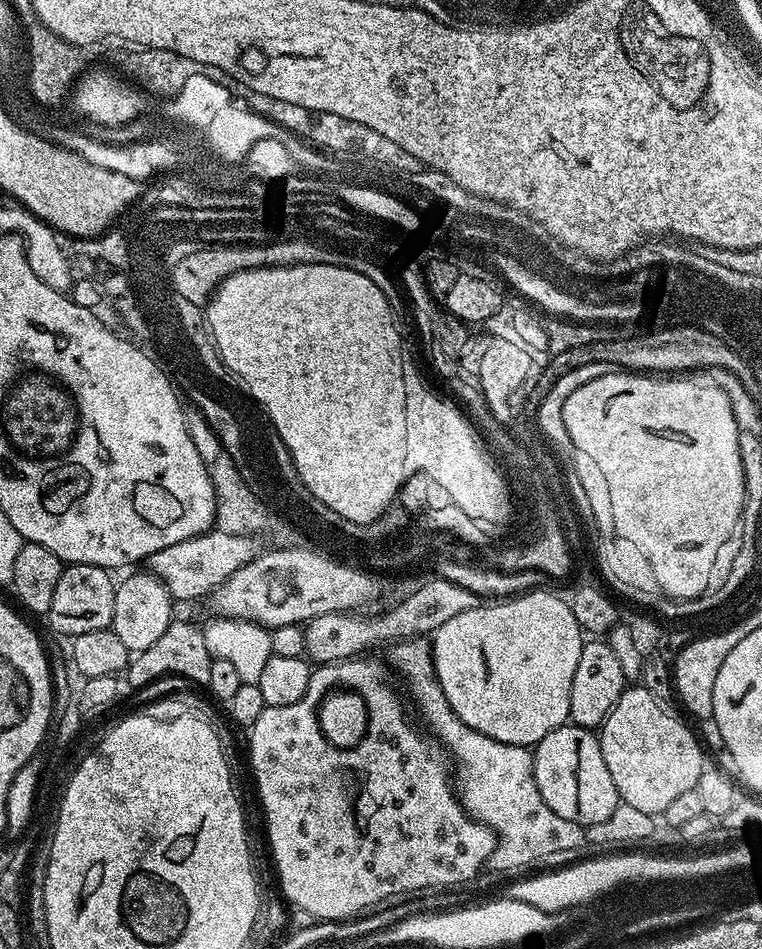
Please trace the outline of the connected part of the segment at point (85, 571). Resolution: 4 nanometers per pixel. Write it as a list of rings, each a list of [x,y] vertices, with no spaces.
[[[69,564],[61,571],[58,586],[54,586],[54,599],[46,613],[48,624],[65,638],[86,634],[89,630],[102,630],[112,627],[114,618],[114,598],[117,581],[107,568],[89,564]]]

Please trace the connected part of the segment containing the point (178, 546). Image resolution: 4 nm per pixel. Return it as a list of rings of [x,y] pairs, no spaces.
[[[206,530],[202,535],[176,542],[174,546],[158,548],[154,555],[148,557],[146,568],[168,587],[168,593],[175,601],[207,597],[230,574],[234,574],[258,554],[258,547],[251,538],[248,534],[232,535]]]

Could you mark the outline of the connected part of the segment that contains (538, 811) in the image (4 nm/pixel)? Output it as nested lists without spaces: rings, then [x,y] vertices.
[[[424,638],[405,639],[393,643],[390,650],[392,664],[404,675],[408,692],[424,719],[423,727],[441,745],[448,744],[446,752],[454,765],[454,791],[460,807],[472,819],[485,824],[496,834],[489,869],[510,872],[550,854],[562,854],[585,847],[585,827],[554,814],[554,810],[546,806],[534,778],[533,753],[528,748],[498,742],[494,738],[486,738],[486,734],[478,734],[478,730],[466,726],[466,722],[459,720],[450,710],[446,696],[442,694],[442,686],[436,681],[429,641]]]

